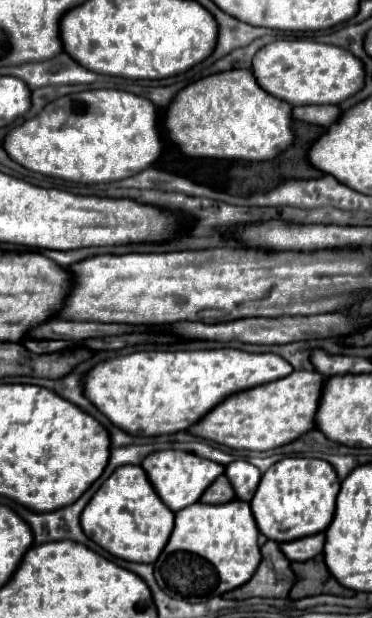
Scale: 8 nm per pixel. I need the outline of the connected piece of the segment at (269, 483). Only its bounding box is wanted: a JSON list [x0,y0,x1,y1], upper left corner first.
[250,457,340,543]

